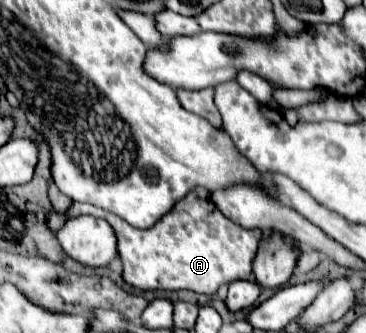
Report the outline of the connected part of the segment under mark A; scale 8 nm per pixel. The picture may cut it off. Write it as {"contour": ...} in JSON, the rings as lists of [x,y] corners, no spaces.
{"contour":[[[192,188],[190,196],[178,200],[166,216],[146,230],[138,230],[120,220],[120,216],[82,202],[74,202],[66,216],[50,212],[48,224],[56,232],[68,218],[80,214],[104,218],[112,224],[118,238],[118,254],[124,262],[122,276],[128,284],[142,290],[194,290],[198,294],[214,294],[222,284],[250,280],[252,260],[262,238],[260,230],[244,230],[228,220],[212,204],[212,194],[206,188]]]}

